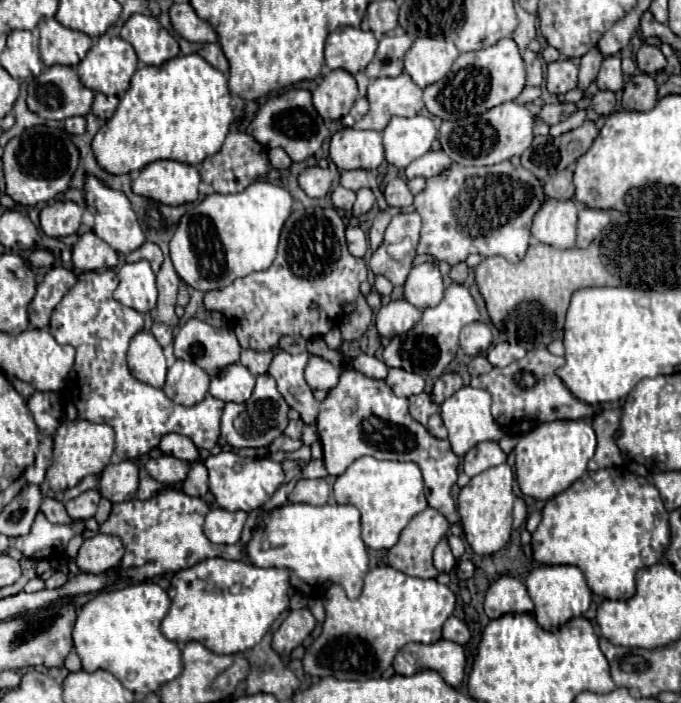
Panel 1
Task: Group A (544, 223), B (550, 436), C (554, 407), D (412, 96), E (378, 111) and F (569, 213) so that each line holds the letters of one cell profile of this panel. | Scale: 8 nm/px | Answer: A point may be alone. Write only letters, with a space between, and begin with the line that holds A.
A F
B
C
D E

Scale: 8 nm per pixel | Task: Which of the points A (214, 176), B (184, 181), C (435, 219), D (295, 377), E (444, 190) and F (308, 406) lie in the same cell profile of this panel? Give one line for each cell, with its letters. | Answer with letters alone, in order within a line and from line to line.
A
B
C E
D F

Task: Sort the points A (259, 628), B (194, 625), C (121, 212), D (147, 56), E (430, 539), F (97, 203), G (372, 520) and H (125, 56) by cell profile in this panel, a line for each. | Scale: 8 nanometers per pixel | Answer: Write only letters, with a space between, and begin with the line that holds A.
A B
C F
D
E
G
H

